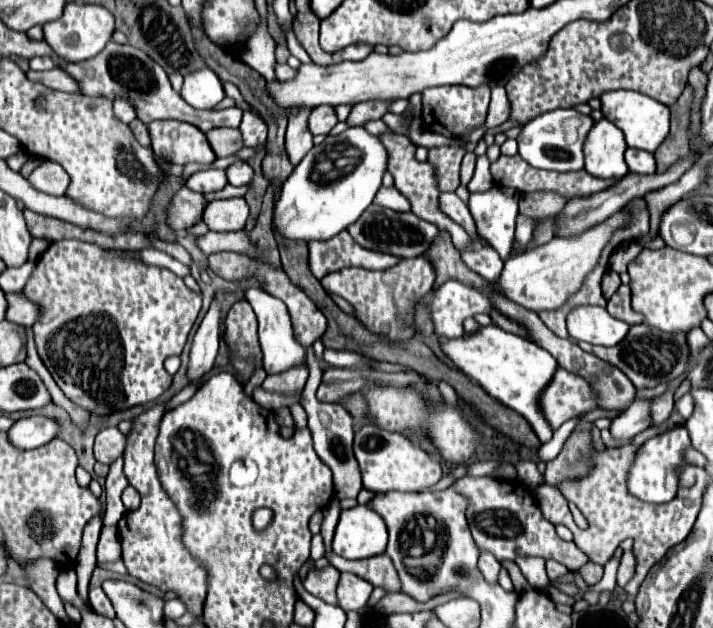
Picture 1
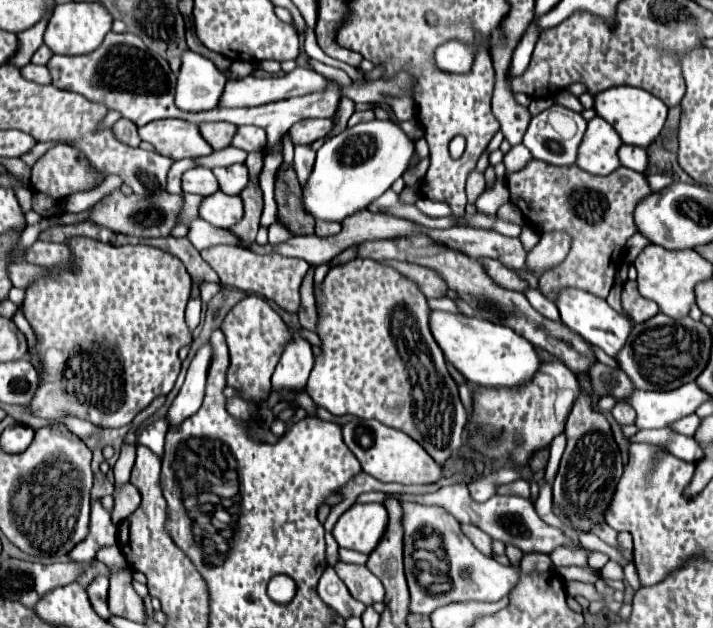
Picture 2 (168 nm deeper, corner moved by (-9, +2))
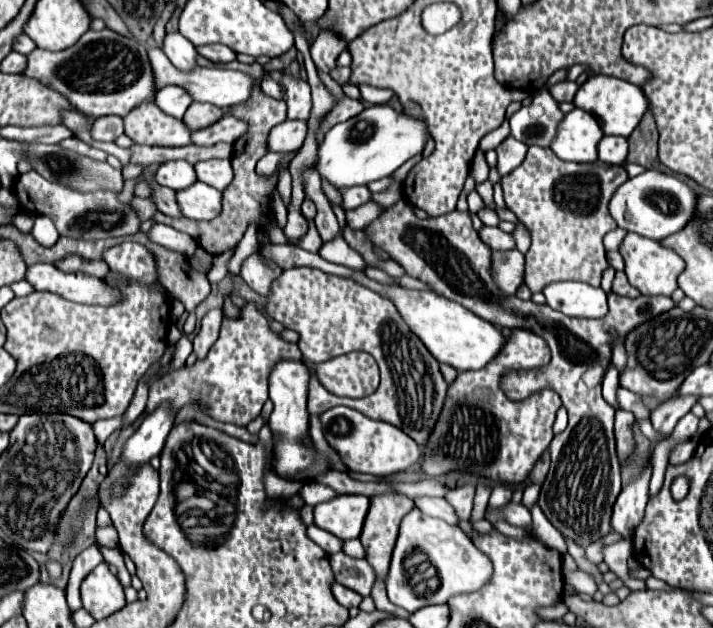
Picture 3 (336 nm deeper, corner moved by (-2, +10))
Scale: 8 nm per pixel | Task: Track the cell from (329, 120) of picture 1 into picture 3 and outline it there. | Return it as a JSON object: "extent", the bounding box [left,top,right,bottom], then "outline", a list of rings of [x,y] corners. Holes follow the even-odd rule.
{"extent":[267,121,307,153],"outline":[[[283,121],[275,125],[267,137],[267,151],[291,153],[299,151],[307,135],[307,121]]]}

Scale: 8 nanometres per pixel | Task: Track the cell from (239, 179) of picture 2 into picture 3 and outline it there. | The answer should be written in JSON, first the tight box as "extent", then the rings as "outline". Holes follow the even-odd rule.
{"extent":[195,159,233,191],"outline":[[[209,159],[195,163],[195,173],[197,173],[197,181],[207,183],[219,191],[223,191],[233,179],[233,169],[229,159]]]}

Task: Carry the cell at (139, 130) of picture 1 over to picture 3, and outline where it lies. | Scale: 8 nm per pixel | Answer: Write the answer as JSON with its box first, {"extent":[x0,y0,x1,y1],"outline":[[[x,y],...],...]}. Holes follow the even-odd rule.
{"extent":[91,115,123,141],"outline":[[[117,115],[99,117],[91,127],[91,137],[97,141],[115,141],[119,135],[123,135],[123,119]]]}

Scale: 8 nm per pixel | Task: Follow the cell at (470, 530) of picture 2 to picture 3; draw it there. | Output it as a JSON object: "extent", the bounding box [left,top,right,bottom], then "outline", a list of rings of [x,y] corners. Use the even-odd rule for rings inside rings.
{"extent":[415,497,459,525],"outline":[[[417,497],[415,507],[421,509],[421,513],[425,513],[429,517],[439,517],[439,519],[451,523],[451,525],[459,523],[453,507],[445,499],[439,499],[439,497]]]}

